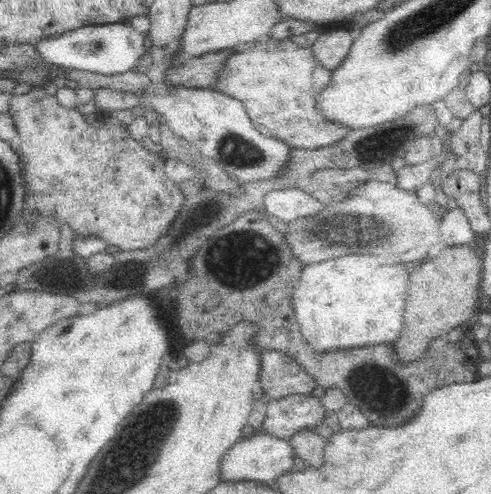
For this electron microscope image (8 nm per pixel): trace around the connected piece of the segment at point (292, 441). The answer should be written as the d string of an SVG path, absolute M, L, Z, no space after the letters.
M302 429L296 431L288 441L295 454L298 454L308 467L318 468L325 464L323 452L327 440L316 430Z

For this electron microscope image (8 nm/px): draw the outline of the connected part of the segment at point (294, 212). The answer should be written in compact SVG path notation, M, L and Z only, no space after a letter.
M297 189L271 190L264 195L262 206L268 214L283 220L285 223L299 218L311 217L322 210L320 200L314 200L312 196Z

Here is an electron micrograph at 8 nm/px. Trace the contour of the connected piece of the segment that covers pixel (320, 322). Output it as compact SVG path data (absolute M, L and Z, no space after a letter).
M368 254L306 265L293 290L300 340L319 353L393 343L403 330L409 273L406 264L380 266Z

